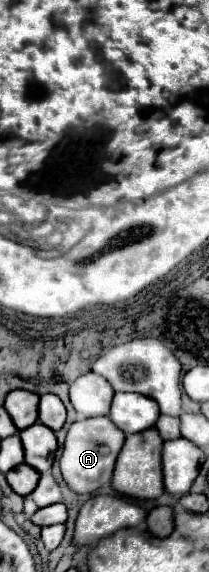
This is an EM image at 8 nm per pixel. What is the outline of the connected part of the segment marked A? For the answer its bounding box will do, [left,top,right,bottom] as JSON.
[60,416,124,494]

